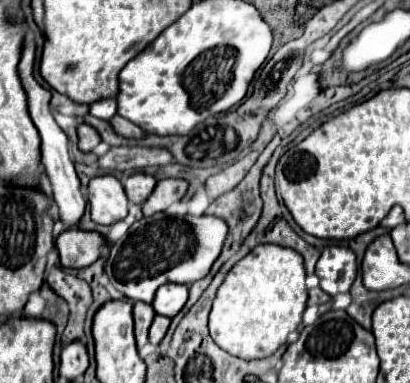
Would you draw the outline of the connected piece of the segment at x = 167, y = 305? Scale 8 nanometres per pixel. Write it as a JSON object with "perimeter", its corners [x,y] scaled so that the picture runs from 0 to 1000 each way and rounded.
{"perimeter":[[[407,739],[407,744],[388,749],[368,802],[383,822],[427,828],[446,807],[451,786],[456,786],[456,749],[437,744],[437,739]]]}

